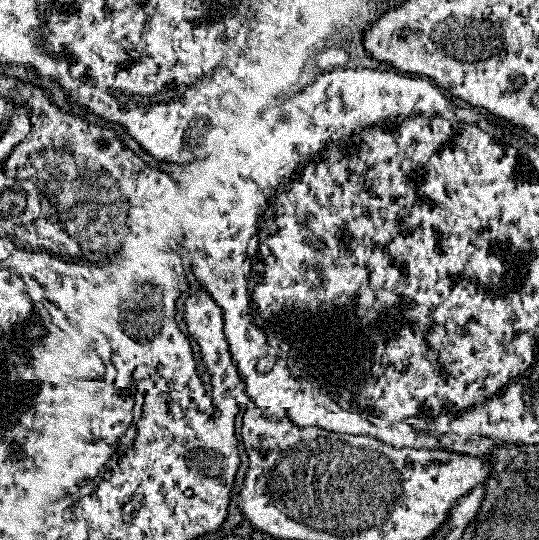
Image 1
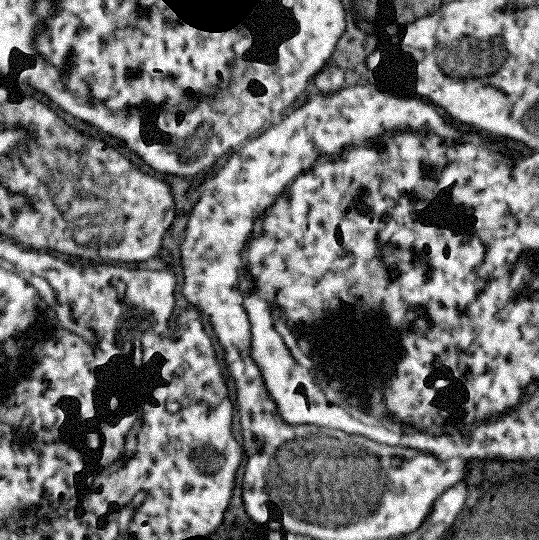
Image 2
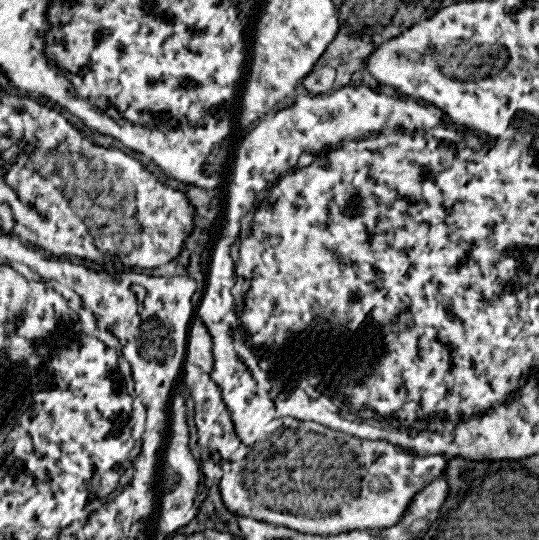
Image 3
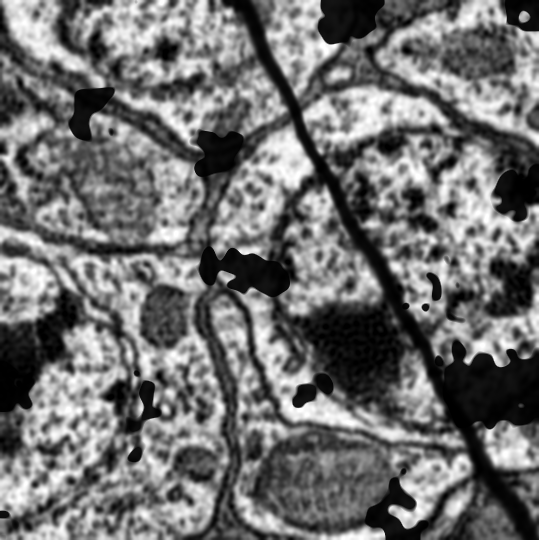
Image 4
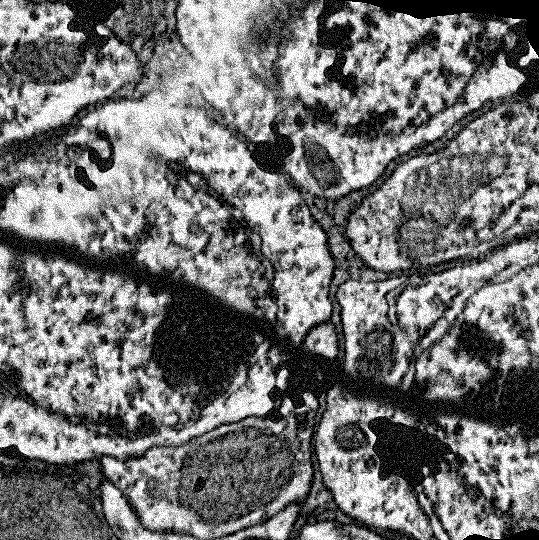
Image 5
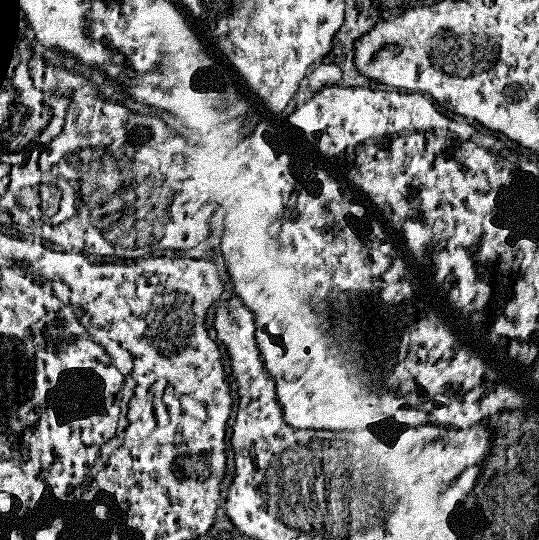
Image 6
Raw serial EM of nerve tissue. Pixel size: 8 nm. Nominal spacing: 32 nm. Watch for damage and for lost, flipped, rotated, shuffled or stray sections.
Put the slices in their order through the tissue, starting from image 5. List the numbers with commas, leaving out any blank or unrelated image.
5, 3, 2, 4, 1, 6

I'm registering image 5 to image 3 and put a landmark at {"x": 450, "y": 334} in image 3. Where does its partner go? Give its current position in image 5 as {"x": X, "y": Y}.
{"x": 90, "y": 335}

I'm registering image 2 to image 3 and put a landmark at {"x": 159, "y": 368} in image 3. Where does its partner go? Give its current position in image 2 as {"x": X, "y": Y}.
{"x": 170, "y": 343}

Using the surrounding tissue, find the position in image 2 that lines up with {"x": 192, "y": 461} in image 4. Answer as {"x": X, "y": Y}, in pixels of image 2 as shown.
{"x": 199, "y": 457}

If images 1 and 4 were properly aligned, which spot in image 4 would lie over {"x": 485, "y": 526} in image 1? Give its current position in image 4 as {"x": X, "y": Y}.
{"x": 484, "y": 518}

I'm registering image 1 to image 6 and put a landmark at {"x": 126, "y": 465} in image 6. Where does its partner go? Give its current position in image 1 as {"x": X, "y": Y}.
{"x": 138, "y": 457}

